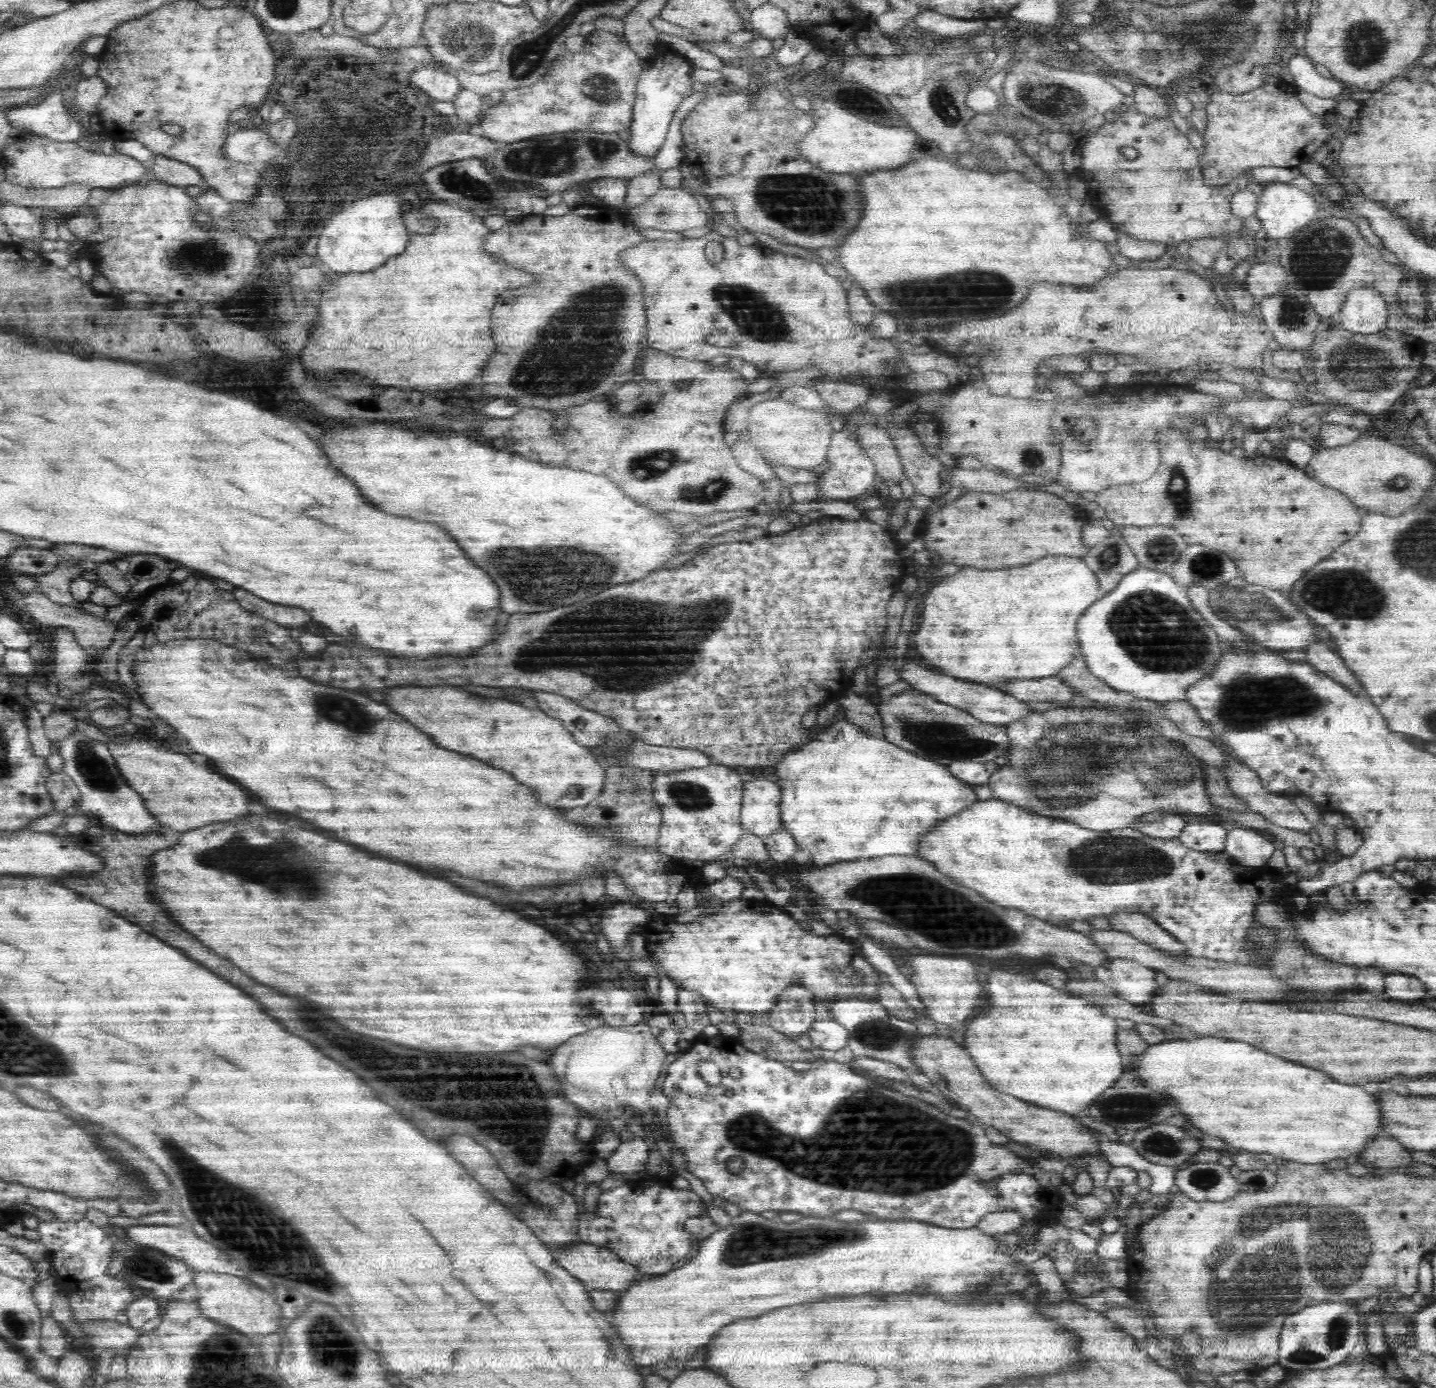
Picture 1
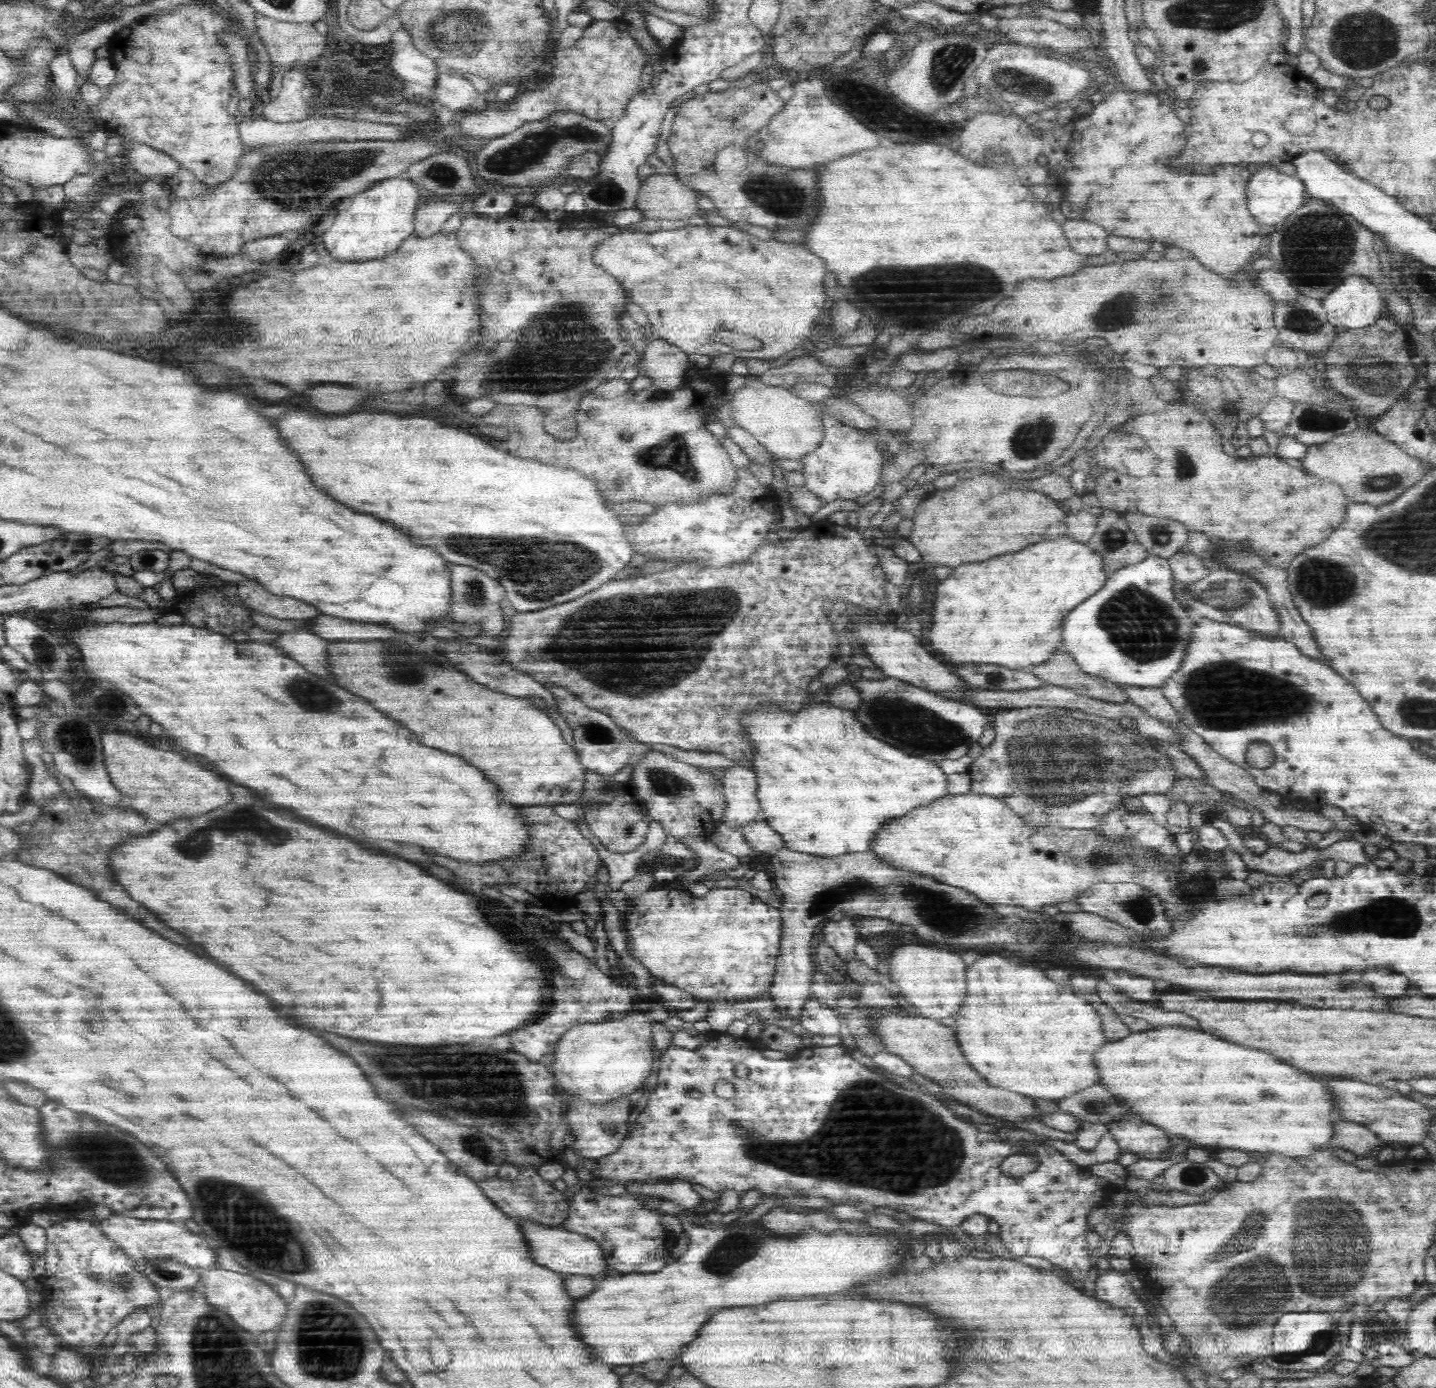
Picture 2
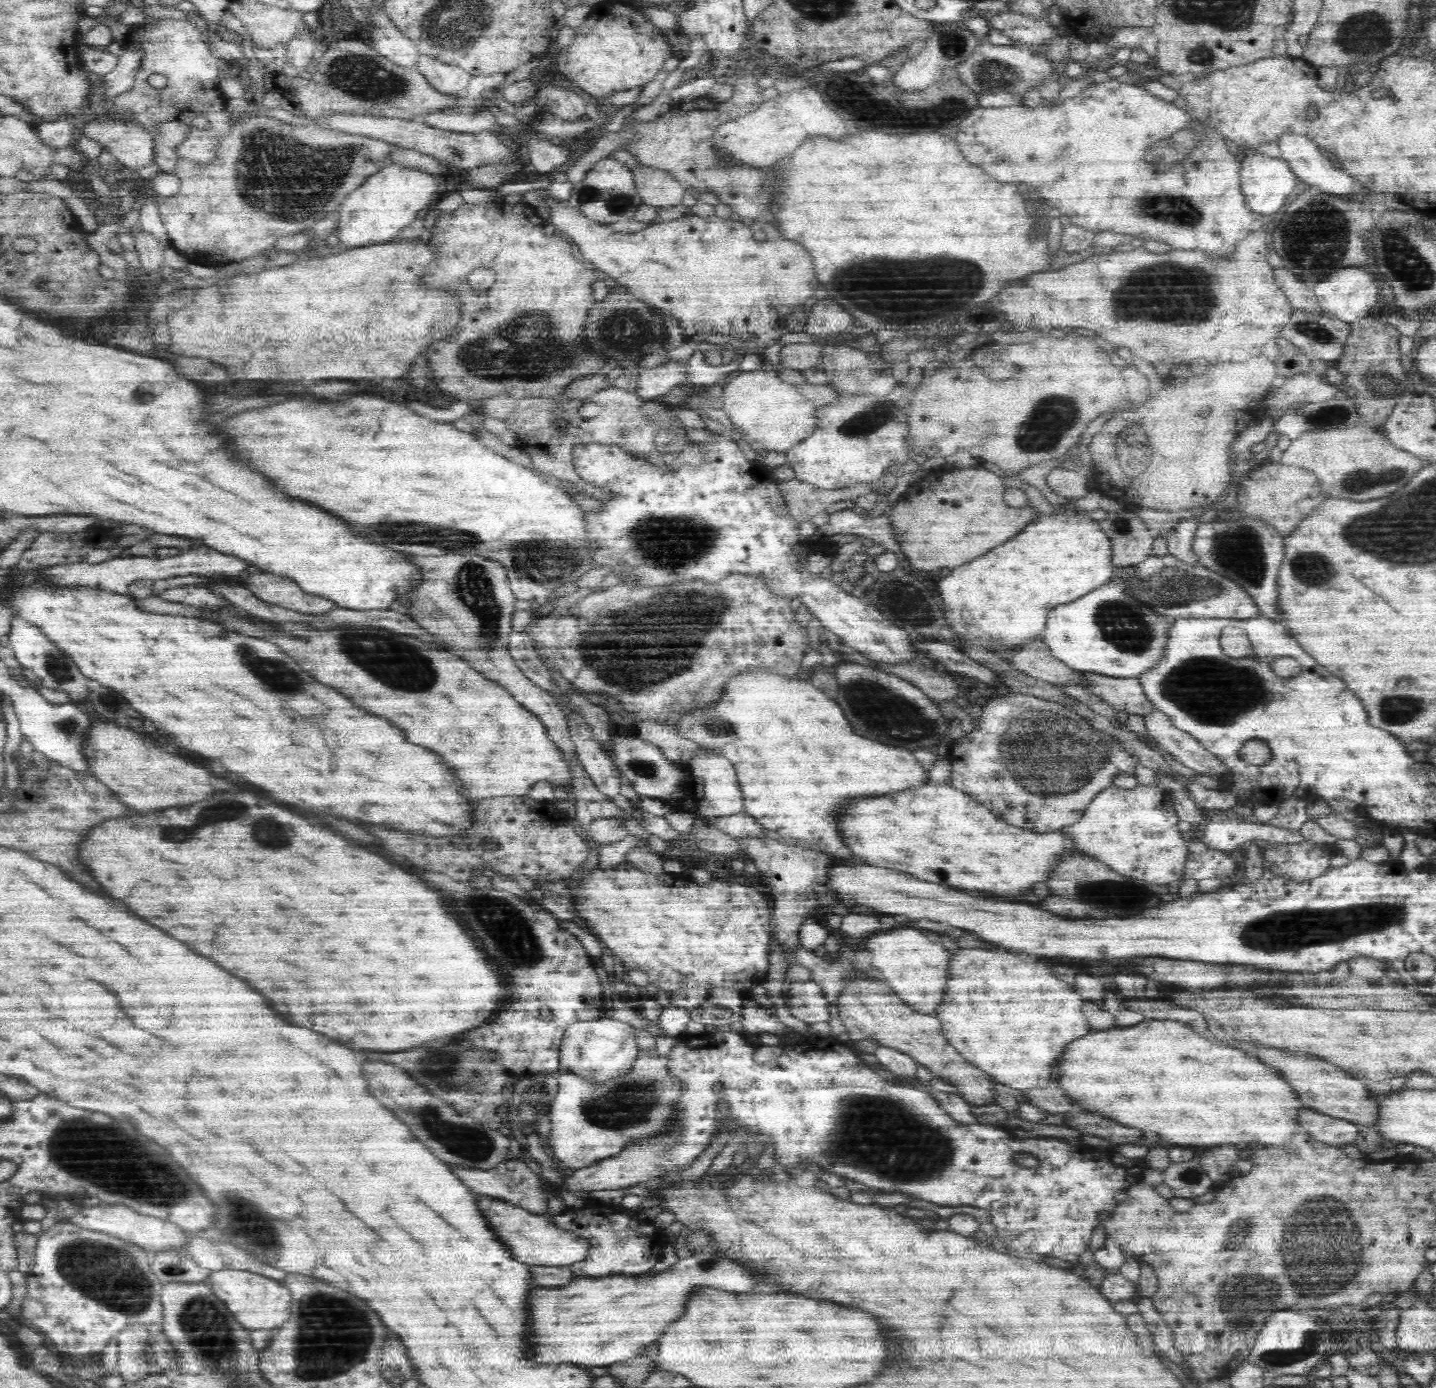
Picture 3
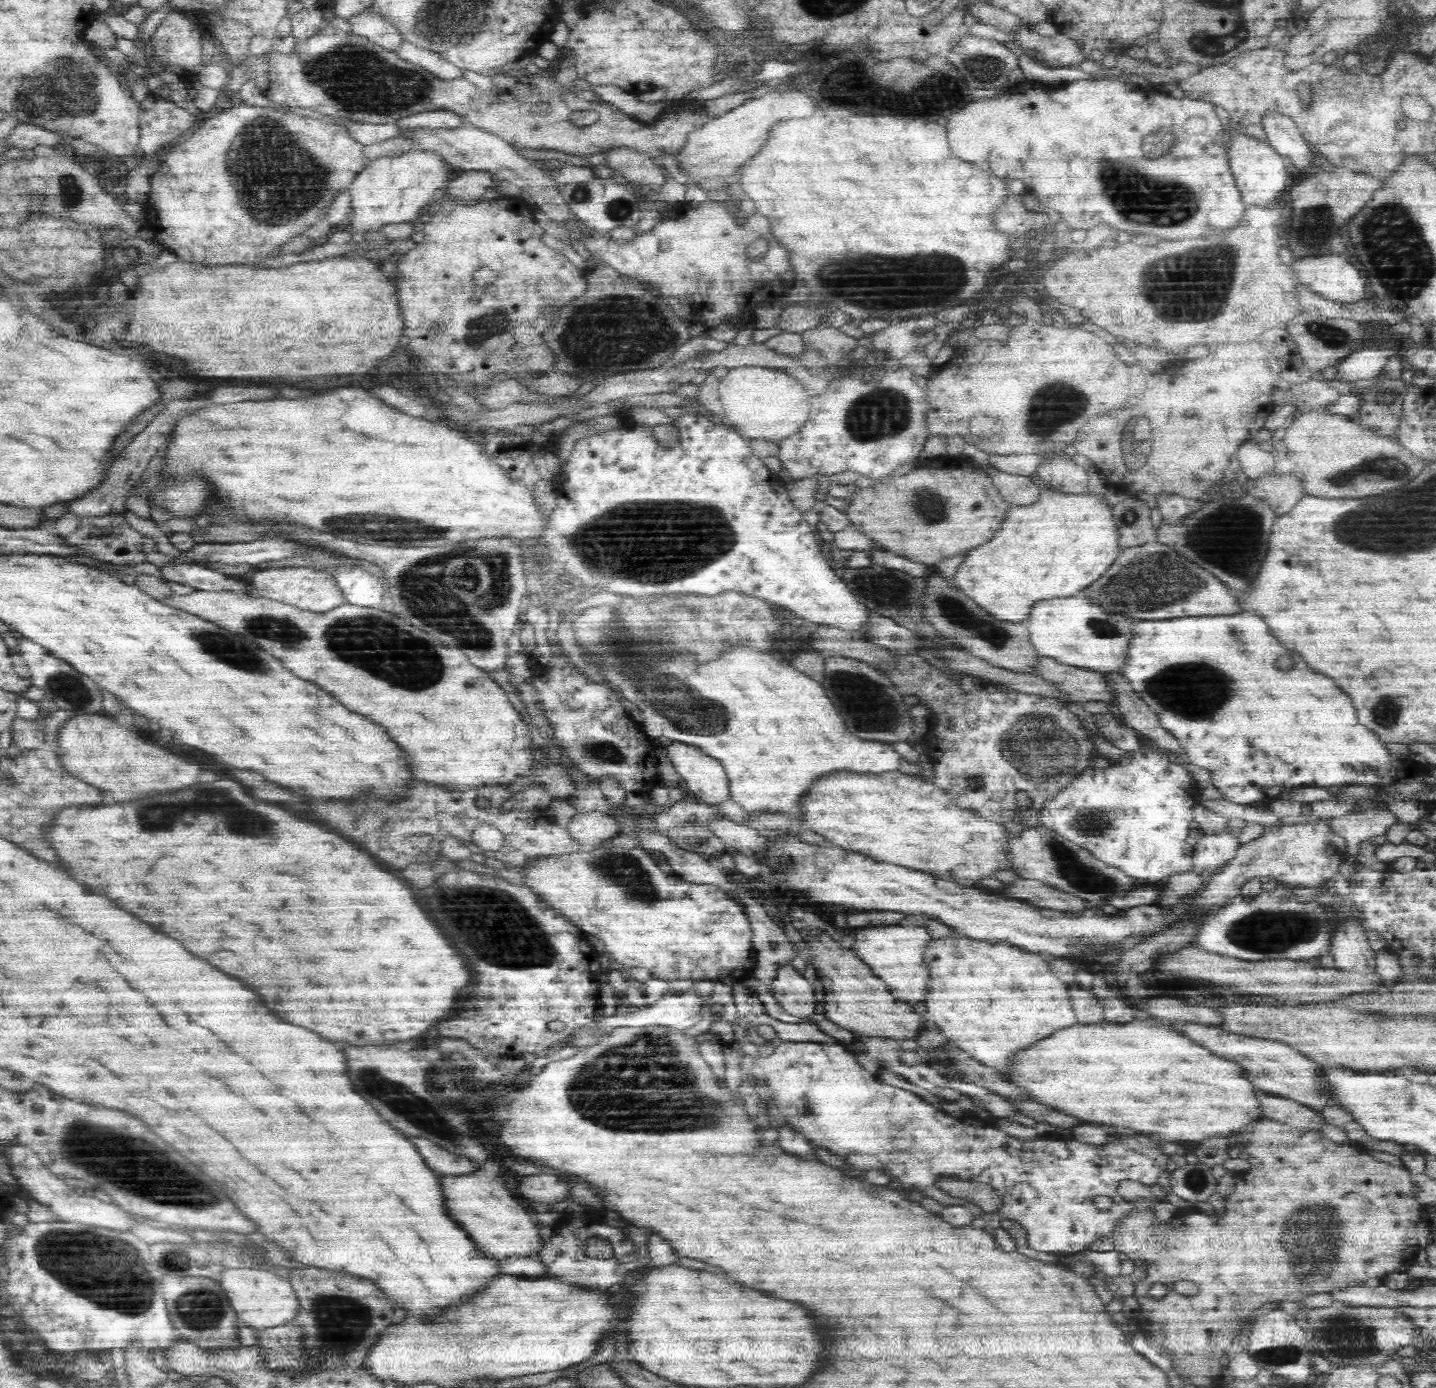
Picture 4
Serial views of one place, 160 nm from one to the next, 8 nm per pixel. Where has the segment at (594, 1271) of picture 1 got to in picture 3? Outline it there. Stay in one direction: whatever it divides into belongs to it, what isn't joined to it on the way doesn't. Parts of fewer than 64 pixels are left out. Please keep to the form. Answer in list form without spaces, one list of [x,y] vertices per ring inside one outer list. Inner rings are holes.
[[[476,1194],[476,1209],[484,1219],[490,1233],[502,1243],[502,1247],[510,1253],[510,1257],[522,1264],[543,1264],[544,1266],[562,1266],[582,1260],[586,1254],[588,1243],[578,1239],[576,1235],[558,1228],[548,1216],[532,1213],[518,1204],[490,1196]]]

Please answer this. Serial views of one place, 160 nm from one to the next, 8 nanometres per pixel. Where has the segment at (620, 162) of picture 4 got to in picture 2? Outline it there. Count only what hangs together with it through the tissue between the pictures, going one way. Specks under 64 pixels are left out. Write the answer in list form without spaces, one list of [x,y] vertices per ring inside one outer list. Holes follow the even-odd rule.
[[[667,171],[656,172],[641,181],[636,206],[645,219],[676,221],[696,216],[700,212],[694,191]]]

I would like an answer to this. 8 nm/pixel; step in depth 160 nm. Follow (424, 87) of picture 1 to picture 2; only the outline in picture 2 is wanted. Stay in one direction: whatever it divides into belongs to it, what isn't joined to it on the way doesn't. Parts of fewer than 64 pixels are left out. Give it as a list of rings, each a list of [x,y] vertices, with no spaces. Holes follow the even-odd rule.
[[[391,44],[388,58],[393,72],[405,82],[419,83],[424,87],[434,85],[438,70],[436,65],[414,45],[406,45],[398,50]]]

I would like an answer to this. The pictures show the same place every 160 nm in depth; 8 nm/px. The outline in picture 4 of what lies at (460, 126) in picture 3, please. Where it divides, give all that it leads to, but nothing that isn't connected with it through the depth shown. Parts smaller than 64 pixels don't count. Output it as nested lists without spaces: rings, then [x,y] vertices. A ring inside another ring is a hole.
[[[420,112],[404,116],[395,121],[401,129],[446,129],[454,130],[462,126],[462,119],[452,112]]]

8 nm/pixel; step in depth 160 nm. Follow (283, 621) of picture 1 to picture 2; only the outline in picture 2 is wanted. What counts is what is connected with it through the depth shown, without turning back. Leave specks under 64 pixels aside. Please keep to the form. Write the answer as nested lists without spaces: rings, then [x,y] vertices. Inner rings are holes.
[[[242,580],[236,585],[238,594],[245,604],[260,610],[260,613],[281,619],[308,619],[321,614],[316,606],[292,596],[278,596],[266,590],[256,580]]]

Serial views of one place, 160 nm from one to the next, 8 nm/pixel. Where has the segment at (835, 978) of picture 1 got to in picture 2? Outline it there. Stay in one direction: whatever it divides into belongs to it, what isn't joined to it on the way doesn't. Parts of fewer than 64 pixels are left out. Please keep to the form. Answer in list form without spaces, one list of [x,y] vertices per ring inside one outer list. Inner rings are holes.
[[[655,882],[652,888],[639,894],[630,895],[620,890],[622,905],[628,908],[624,926],[626,947],[631,956],[640,960],[658,982],[674,984],[702,1000],[742,1000],[768,992],[778,956],[778,910],[739,887],[714,888],[702,898],[678,888],[672,882]]]

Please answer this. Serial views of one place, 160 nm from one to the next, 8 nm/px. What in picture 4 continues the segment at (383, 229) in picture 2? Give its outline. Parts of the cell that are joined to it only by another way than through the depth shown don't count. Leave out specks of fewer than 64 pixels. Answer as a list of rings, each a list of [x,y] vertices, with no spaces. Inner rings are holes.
[[[418,147],[369,160],[369,164],[351,178],[354,212],[349,220],[350,231],[378,231],[382,224],[422,220],[423,206],[431,203],[436,190],[445,188],[452,169],[435,150]]]

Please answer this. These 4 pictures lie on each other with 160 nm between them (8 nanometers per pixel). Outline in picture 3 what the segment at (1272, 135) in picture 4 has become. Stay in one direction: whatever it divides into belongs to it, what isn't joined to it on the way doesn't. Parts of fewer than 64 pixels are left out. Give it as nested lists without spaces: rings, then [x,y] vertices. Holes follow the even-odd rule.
[[[1289,130],[1278,138],[1277,144],[1282,158],[1289,162],[1292,172],[1303,183],[1342,196],[1360,190],[1360,184],[1334,167],[1309,137]]]

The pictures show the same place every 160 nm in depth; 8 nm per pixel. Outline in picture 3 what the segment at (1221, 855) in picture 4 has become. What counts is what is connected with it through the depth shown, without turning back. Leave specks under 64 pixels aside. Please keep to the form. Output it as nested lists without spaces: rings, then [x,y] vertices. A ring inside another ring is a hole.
[[[1232,816],[1228,821],[1210,821],[1204,831],[1203,843],[1210,851],[1230,854],[1245,842],[1254,839],[1266,842],[1300,842],[1304,836],[1298,830],[1274,826],[1269,822],[1252,824]]]

